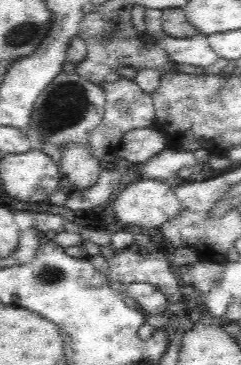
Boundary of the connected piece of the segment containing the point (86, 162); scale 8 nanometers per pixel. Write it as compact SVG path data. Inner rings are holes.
M72 144L62 150L60 170L74 188L86 189L99 180L103 169L89 145Z

